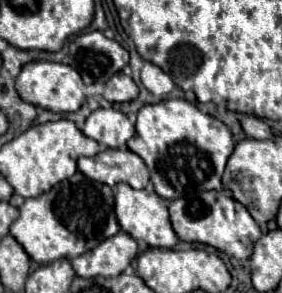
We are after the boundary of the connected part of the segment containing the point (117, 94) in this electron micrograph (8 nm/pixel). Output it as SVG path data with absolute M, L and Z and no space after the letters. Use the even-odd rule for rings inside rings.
M120 71L116 75L110 77L110 81L106 83L106 91L104 91L104 99L108 99L110 103L124 103L124 101L134 101L138 97L138 87L132 81L130 73Z

